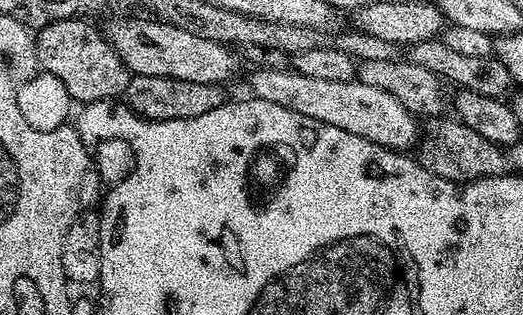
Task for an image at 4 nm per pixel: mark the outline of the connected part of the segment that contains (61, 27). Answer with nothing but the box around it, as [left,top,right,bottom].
[33,17,132,103]

